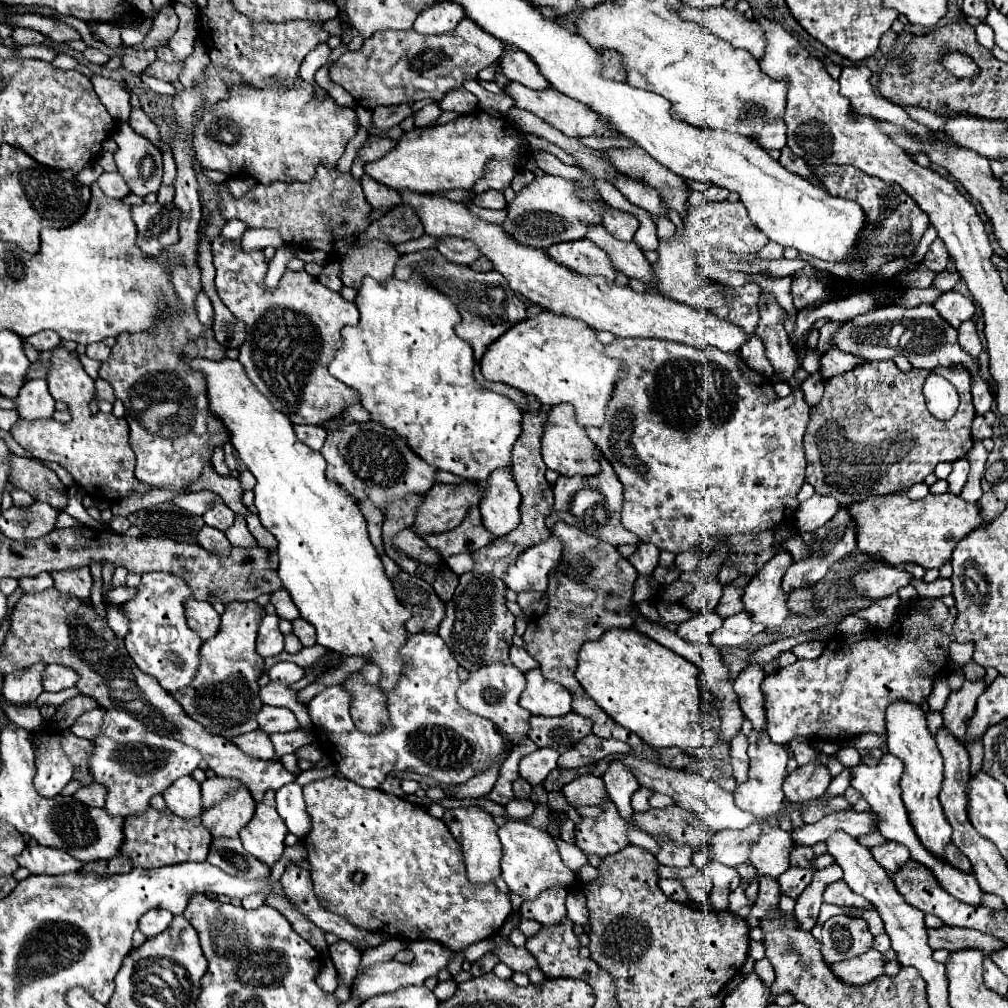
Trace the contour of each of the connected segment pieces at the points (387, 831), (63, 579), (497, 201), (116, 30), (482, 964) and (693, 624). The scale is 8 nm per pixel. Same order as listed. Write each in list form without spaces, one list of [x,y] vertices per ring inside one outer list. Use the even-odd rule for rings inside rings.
[[[336,775],[304,785],[304,801],[312,817],[312,831],[302,843],[308,849],[314,891],[332,905],[330,911],[348,917],[356,927],[380,929],[400,941],[432,939],[456,951],[496,935],[512,913],[508,895],[480,893],[466,879],[458,843],[444,821],[432,817],[426,809],[380,789],[364,789]],[[356,873],[364,875],[362,885],[352,881]]]
[[[78,567],[74,571],[52,571],[54,587],[62,593],[72,593],[84,601],[90,599],[90,587],[92,587],[92,575],[88,567]]]
[[[486,191],[474,197],[474,205],[486,209],[506,209],[506,199],[500,191]]]
[[[94,23],[92,25],[92,33],[96,33],[100,37],[100,41],[110,47],[110,49],[118,49],[122,47],[122,39],[120,39],[120,27],[118,25],[110,25],[110,23]]]
[[[486,953],[482,959],[478,959],[476,963],[472,963],[470,973],[472,973],[472,977],[480,977],[484,973],[490,973],[496,963],[498,963],[498,957],[492,955],[492,953]]]
[[[704,613],[704,615],[694,615],[692,619],[688,619],[686,623],[680,623],[678,627],[678,635],[682,639],[688,641],[698,641],[698,643],[710,643],[710,633],[714,633],[720,625],[722,625],[722,617],[712,613]]]

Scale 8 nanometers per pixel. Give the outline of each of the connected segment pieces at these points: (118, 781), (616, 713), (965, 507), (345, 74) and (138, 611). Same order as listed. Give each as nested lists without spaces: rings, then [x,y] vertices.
[[[108,709],[104,717],[104,729],[94,741],[94,755],[90,759],[90,771],[94,781],[108,789],[104,809],[110,815],[138,815],[148,809],[148,801],[156,793],[164,793],[168,785],[184,775],[192,775],[202,761],[202,753],[182,741],[160,737],[148,731],[138,719],[124,711]]]
[[[610,629],[598,641],[588,641],[582,645],[578,655],[576,679],[584,687],[584,691],[596,701],[600,709],[604,709],[618,725],[636,733],[650,747],[680,747],[692,749],[702,745],[704,729],[700,725],[700,685],[698,685],[698,669],[676,655],[674,651],[662,647],[660,643],[640,635],[632,629]]]
[[[890,493],[848,505],[846,511],[856,523],[856,545],[860,551],[880,557],[890,565],[916,563],[924,569],[938,569],[952,557],[956,543],[982,525],[978,505],[966,503],[954,493],[930,493],[920,501],[908,499],[902,493]]]
[[[462,19],[454,31],[444,35],[422,35],[414,29],[410,31],[382,31],[374,33],[364,41],[358,51],[346,51],[334,65],[328,69],[328,77],[332,83],[344,87],[356,101],[356,105],[374,111],[376,107],[392,107],[402,103],[416,101],[440,101],[448,91],[462,87],[466,79],[476,79],[478,71],[494,65],[502,55],[504,45],[496,41],[496,37],[484,33],[470,19]]]
[[[146,573],[138,587],[138,595],[124,603],[126,615],[132,619],[130,631],[126,635],[126,649],[140,671],[158,679],[158,683],[170,693],[190,685],[198,669],[198,653],[202,639],[186,623],[184,603],[192,595],[190,587],[170,573]]]

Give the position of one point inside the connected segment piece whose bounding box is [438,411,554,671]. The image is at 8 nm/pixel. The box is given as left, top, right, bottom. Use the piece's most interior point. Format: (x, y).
(478, 628)

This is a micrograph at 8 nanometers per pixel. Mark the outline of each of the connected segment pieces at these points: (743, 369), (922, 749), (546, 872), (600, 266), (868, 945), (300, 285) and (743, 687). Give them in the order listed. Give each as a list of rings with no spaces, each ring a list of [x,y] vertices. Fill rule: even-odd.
[[[618,339],[612,345],[606,347],[606,353],[610,357],[622,359],[628,365],[628,375],[618,381],[614,397],[606,411],[606,423],[602,427],[586,427],[590,439],[598,445],[602,455],[612,463],[618,479],[624,485],[624,507],[622,507],[622,525],[636,533],[644,543],[652,543],[658,549],[670,551],[674,555],[680,555],[684,551],[692,551],[698,547],[706,537],[716,539],[716,547],[710,555],[714,555],[724,545],[730,545],[728,555],[724,557],[720,567],[738,569],[740,575],[756,575],[766,561],[770,561],[770,555],[776,555],[778,551],[788,551],[786,541],[794,533],[796,525],[796,511],[800,507],[800,501],[796,499],[802,483],[804,483],[804,471],[806,471],[806,459],[804,459],[804,447],[802,437],[808,423],[810,405],[804,401],[802,385],[798,385],[792,395],[778,397],[772,381],[754,369],[750,369],[740,355],[726,355],[724,351],[718,351],[718,347],[708,347],[698,351],[696,347],[686,347],[684,343],[670,343],[662,339]]]
[[[890,703],[890,707],[886,709],[886,735],[888,735],[888,751],[904,763],[904,775],[900,787],[910,823],[918,839],[924,843],[924,847],[936,857],[944,859],[942,851],[944,845],[950,843],[952,835],[952,827],[950,823],[946,823],[946,817],[942,815],[942,807],[938,801],[938,791],[942,789],[944,779],[944,761],[936,747],[936,739],[926,725],[926,715],[922,707],[912,703]]]
[[[508,821],[506,833],[498,833],[498,837],[504,851],[504,857],[500,861],[502,879],[506,881],[510,893],[522,897],[522,901],[536,899],[546,889],[572,887],[576,883],[576,873],[562,863],[556,841],[548,831],[532,827],[528,823]]]
[[[590,239],[552,245],[548,255],[582,275],[602,275],[608,281],[614,279],[614,265],[610,263],[608,255]]]
[[[830,917],[822,929],[822,957],[826,963],[838,963],[866,953],[874,947],[874,935],[862,917]]]
[[[222,237],[214,239],[212,243],[212,255],[214,255],[214,267],[216,267],[216,289],[222,299],[222,303],[232,311],[232,315],[246,323],[246,341],[240,347],[238,361],[244,365],[248,377],[256,385],[256,389],[270,399],[270,403],[288,415],[288,419],[298,423],[310,423],[310,425],[322,425],[330,421],[332,417],[340,417],[346,413],[350,405],[360,403],[360,395],[346,387],[344,383],[336,381],[328,373],[328,365],[334,359],[336,351],[342,347],[342,327],[356,325],[360,319],[360,313],[352,301],[346,301],[340,293],[324,287],[316,277],[308,275],[306,271],[286,271],[280,279],[280,285],[276,291],[264,289],[264,273],[266,273],[266,259],[262,251],[244,253],[240,247],[240,239],[226,241]]]
[[[750,665],[744,667],[734,681],[734,691],[740,697],[740,707],[746,719],[750,719],[754,731],[758,733],[766,731],[766,701],[760,689],[762,679],[764,679],[764,669],[758,665]]]

